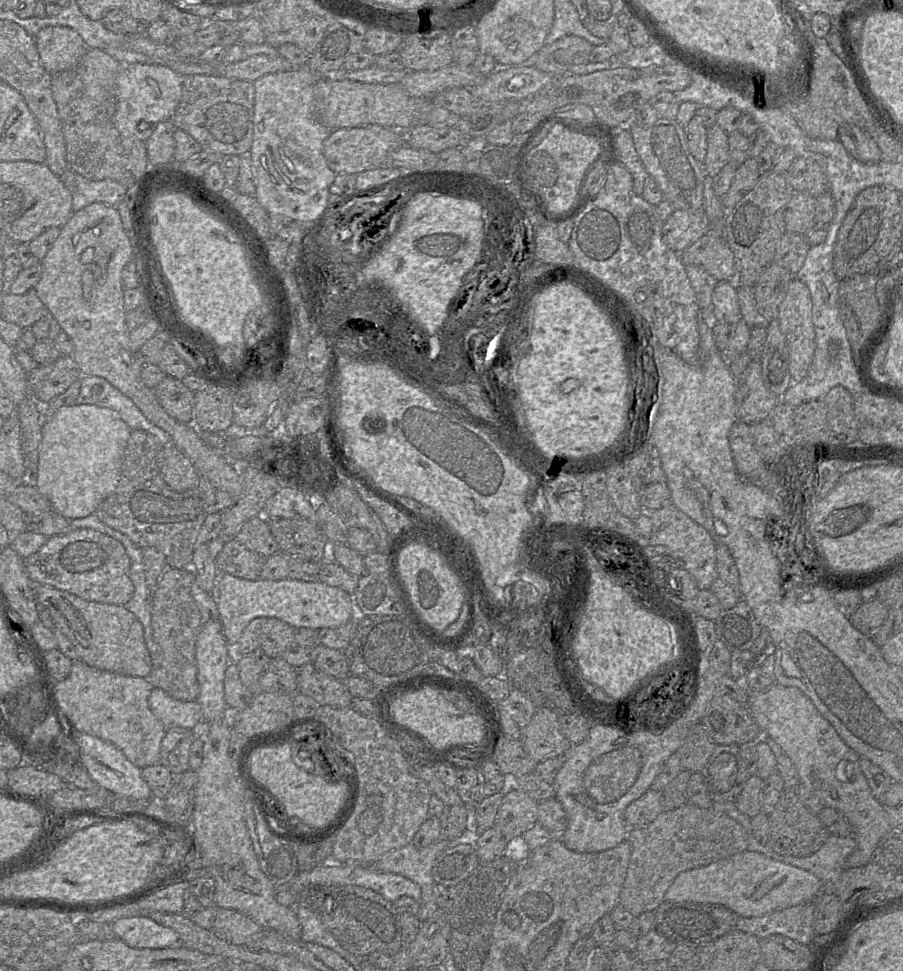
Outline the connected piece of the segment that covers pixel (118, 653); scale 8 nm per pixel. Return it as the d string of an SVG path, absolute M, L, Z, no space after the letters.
M33 584L33 589L36 604L42 604L48 609L54 628L67 636L84 663L127 676L146 678L149 675L152 661L144 641L143 625L124 605L88 601L42 584Z

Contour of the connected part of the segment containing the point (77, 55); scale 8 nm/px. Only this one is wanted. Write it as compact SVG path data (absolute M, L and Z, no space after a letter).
M46 26L35 37L40 61L50 74L73 68L89 49L79 33L66 26Z

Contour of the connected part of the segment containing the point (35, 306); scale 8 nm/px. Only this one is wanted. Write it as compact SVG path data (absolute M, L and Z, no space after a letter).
M35 289L21 295L10 292L1 295L1 317L23 329L31 328L49 314L49 309L39 299Z

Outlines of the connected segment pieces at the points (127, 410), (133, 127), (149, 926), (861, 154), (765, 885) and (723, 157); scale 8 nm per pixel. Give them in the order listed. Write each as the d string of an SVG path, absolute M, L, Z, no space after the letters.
M81 375L81 389L75 405L92 404L117 411L131 430L142 429L157 437L163 445L172 444L171 436L148 420L138 406L106 379Z
M123 64L116 78L117 109L115 126L131 138L146 141L157 124L172 120L182 97L183 76L167 66L159 64Z
M130 916L112 923L116 937L131 948L159 949L180 944L178 933L147 916Z
M842 124L838 128L838 140L857 160L876 163L882 160L880 148L869 133L854 124Z
M746 850L679 873L664 901L713 903L727 907L738 917L750 918L814 901L823 891L823 882L813 873Z
M715 124L707 131L707 154L704 169L708 176L715 177L730 162L729 134Z

